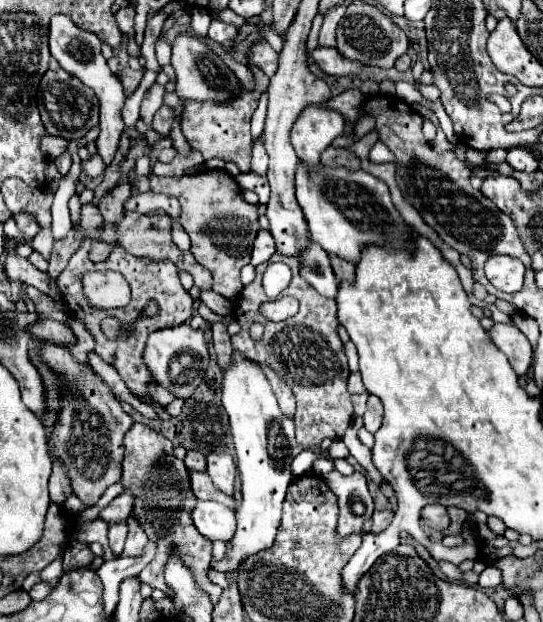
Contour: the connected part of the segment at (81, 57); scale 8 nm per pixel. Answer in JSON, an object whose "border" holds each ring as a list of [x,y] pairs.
{"border":[[[52,16],[50,26],[48,26],[48,42],[50,42],[50,54],[52,58],[58,60],[58,64],[66,70],[72,72],[72,76],[76,76],[82,84],[86,84],[88,88],[94,90],[96,98],[100,100],[100,136],[96,140],[98,144],[98,154],[104,158],[104,164],[110,164],[110,160],[114,158],[114,152],[118,150],[118,140],[120,134],[124,130],[124,122],[122,122],[122,106],[126,102],[128,96],[124,96],[124,86],[120,84],[120,78],[114,76],[110,72],[110,68],[106,66],[106,60],[100,52],[100,38],[88,30],[78,28],[68,16]]]}

